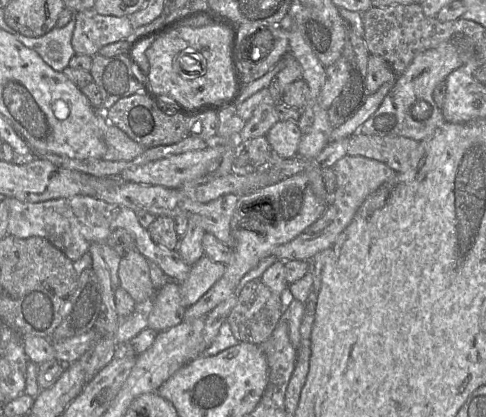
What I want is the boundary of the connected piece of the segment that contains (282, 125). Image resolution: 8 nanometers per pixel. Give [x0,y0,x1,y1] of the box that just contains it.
[265,121,301,160]

